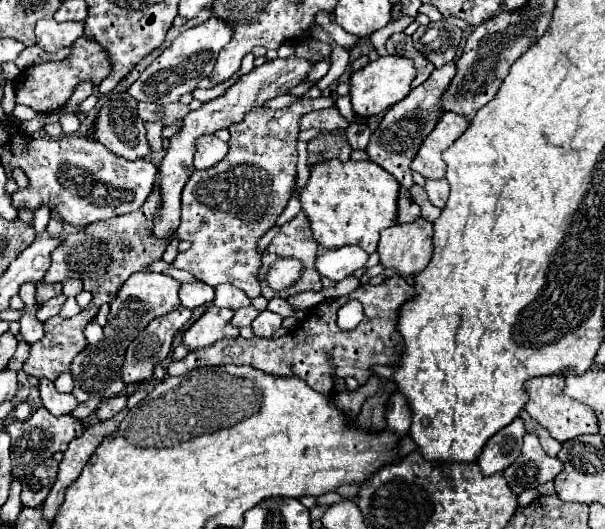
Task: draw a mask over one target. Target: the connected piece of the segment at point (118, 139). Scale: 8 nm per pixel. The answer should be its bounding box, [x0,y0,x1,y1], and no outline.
[94,92,150,160]

